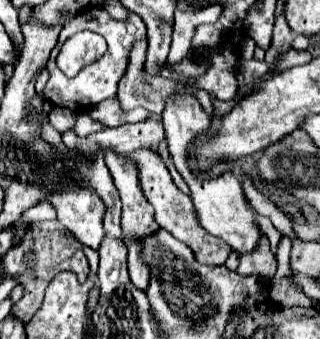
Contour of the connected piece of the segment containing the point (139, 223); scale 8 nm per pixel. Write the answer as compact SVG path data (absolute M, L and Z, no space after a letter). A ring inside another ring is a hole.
M104 151L106 165L114 177L114 185L122 199L122 231L126 237L140 239L158 229L154 221L152 205L140 191L140 177L136 175L136 163L128 163L128 157Z

